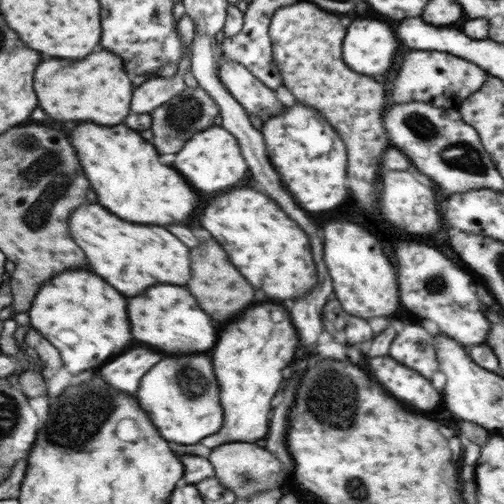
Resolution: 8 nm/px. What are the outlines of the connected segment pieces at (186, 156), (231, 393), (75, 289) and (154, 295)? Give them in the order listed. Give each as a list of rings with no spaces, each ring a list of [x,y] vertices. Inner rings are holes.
[[[219,126],[197,132],[191,140],[187,140],[187,148],[183,148],[183,152],[179,152],[179,156],[175,156],[173,168],[179,168],[179,172],[183,172],[183,176],[187,176],[187,182],[193,188],[197,188],[201,192],[209,192],[209,194],[227,192],[247,176],[247,166],[239,154],[239,146],[237,146],[235,138]]]
[[[259,304],[237,316],[231,324],[225,324],[219,332],[219,344],[211,350],[215,356],[215,376],[219,376],[219,388],[223,388],[223,412],[227,412],[227,424],[223,432],[207,436],[203,446],[213,448],[225,442],[255,442],[267,434],[269,402],[277,392],[281,368],[289,366],[297,346],[297,334],[289,322],[287,312],[277,304]]]
[[[85,270],[61,272],[55,280],[47,280],[39,288],[39,296],[35,296],[35,308],[27,314],[29,324],[59,350],[63,366],[71,374],[101,366],[135,342],[129,332],[125,298],[99,276]]]
[[[161,284],[145,292],[143,296],[131,298],[131,328],[135,328],[135,340],[165,352],[165,354],[201,354],[213,348],[217,332],[209,316],[195,304],[193,296],[183,286]]]

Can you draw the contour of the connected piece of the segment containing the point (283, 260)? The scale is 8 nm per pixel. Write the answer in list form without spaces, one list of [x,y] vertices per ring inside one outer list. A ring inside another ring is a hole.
[[[235,188],[221,194],[205,206],[199,222],[223,244],[223,248],[227,248],[227,256],[235,260],[235,268],[269,298],[297,300],[317,284],[305,232],[263,194],[251,188]]]

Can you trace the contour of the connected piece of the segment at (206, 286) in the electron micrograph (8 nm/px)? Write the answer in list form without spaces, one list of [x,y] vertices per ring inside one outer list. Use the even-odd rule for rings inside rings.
[[[203,242],[193,248],[191,260],[195,260],[195,264],[191,264],[191,284],[187,284],[187,288],[199,296],[199,304],[203,304],[203,308],[207,308],[207,312],[211,312],[217,322],[227,322],[253,304],[253,288],[229,264],[225,252],[215,242]]]

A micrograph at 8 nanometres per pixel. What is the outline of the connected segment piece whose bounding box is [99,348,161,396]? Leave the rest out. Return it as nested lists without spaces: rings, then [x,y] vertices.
[[[131,348],[131,352],[123,352],[123,356],[117,356],[111,360],[111,364],[105,364],[99,374],[117,392],[133,396],[139,386],[139,378],[159,360],[161,354],[155,354],[147,348]]]

